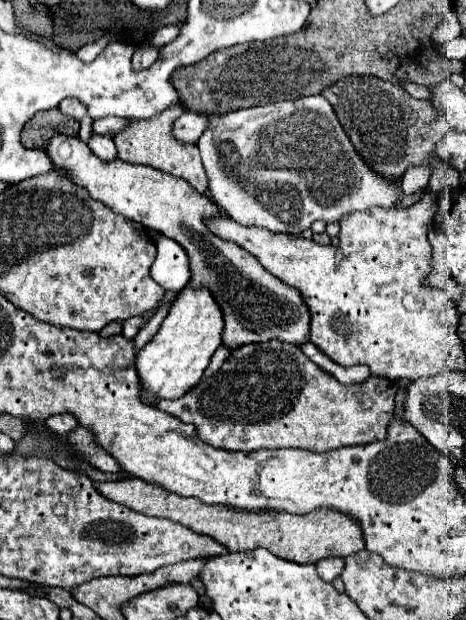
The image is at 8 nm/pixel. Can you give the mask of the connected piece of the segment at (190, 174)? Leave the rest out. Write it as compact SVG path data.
M172 104L170 108L166 108L162 114L156 114L152 118L142 118L142 120L128 120L128 124L122 128L122 132L114 134L114 144L118 148L118 158L122 158L124 162L132 162L132 164L144 164L144 166L152 166L156 170L162 170L166 174L184 178L186 182L190 182L200 194L206 192L208 188L208 178L200 160L200 152L196 144L184 144L180 140L176 140L172 136L172 126L174 120L186 112L186 108L182 104Z

